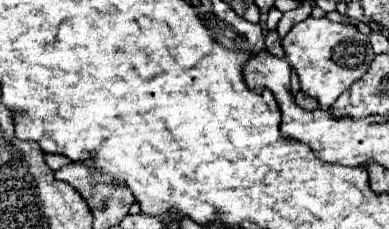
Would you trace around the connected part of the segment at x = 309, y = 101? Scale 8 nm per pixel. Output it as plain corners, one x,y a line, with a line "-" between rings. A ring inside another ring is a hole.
299,92
299,94
295,96
295,102
297,102
297,106
299,106
299,108
303,108
303,110
307,110
307,112
311,112
311,110
317,110
317,108
319,108
319,102
317,102
315,98
311,98
311,96
307,96
307,94
303,94
303,92

